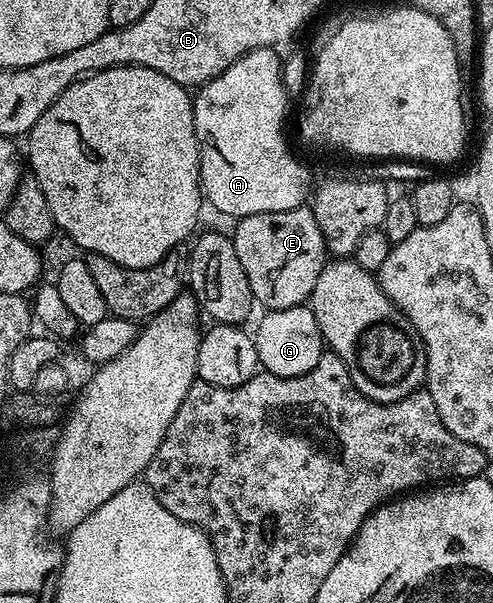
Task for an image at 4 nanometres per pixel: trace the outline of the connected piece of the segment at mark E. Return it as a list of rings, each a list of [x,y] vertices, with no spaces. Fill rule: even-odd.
[[[311,207],[282,210],[270,214],[250,214],[235,221],[236,229],[230,232],[238,262],[246,270],[252,299],[265,309],[299,308],[311,297],[314,282],[326,263],[324,239],[318,230]]]

